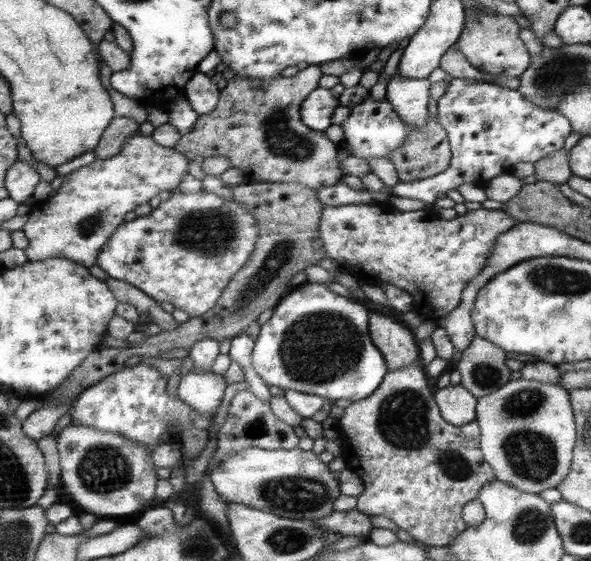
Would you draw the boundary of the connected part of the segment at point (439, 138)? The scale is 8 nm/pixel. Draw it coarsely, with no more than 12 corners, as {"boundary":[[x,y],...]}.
{"boundary":[[428,116],[389,160],[400,182],[429,179],[449,169],[447,131]]}

